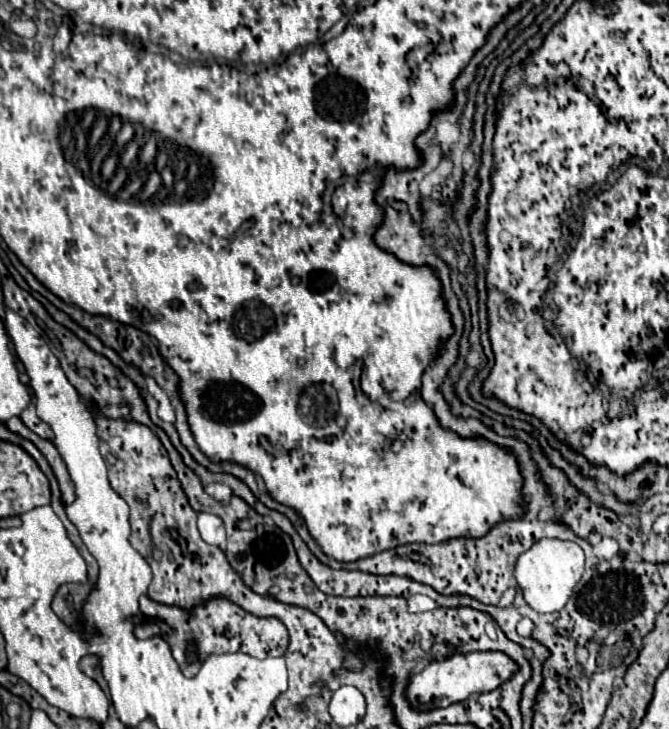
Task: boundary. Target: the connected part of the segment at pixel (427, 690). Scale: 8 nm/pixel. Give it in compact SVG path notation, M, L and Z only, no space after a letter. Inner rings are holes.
M501 652L453 654L445 660L429 662L421 672L413 672L409 676L405 696L415 710L445 708L449 704L467 700L471 694L483 694L483 692L491 692L499 688L505 680L511 678L513 670L517 670L515 662L507 654L501 654Z

